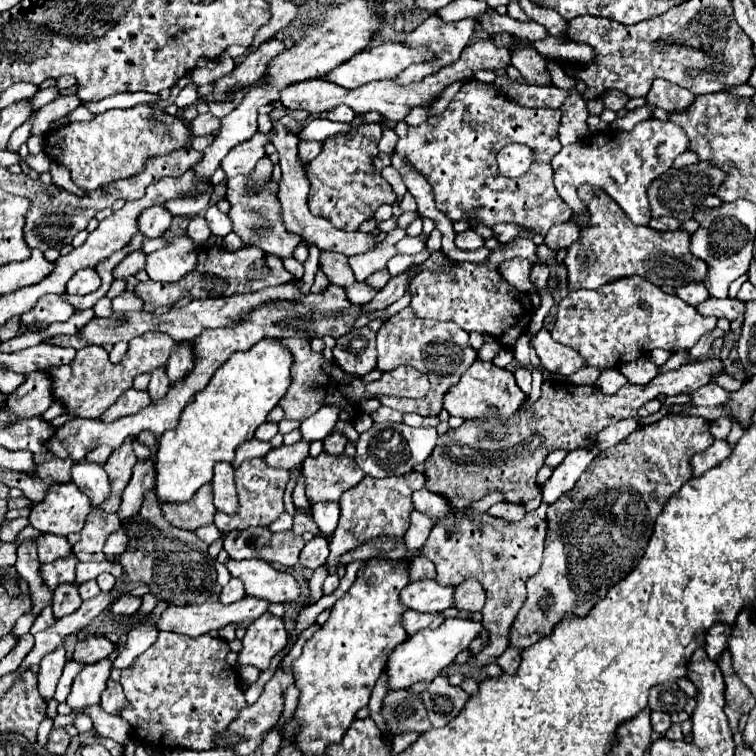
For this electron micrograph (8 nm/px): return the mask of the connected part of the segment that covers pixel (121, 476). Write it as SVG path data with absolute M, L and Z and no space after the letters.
M128 436L124 440L124 444L120 448L116 448L108 462L104 464L104 470L108 472L110 476L110 484L112 484L112 496L100 506L102 510L106 512L116 512L118 506L120 506L120 496L122 496L122 490L126 488L126 484L130 482L130 476L132 476L132 468L136 464L136 454L132 450L132 442L134 438Z

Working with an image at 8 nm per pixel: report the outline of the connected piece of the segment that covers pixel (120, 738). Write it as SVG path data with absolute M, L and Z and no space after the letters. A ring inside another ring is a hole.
M100 706L98 708L88 708L88 716L92 718L94 728L96 728L96 732L100 736L112 738L112 740L116 740L120 744L124 744L124 742L128 742L132 738L132 728L124 718L108 716L108 714L104 714L104 710Z

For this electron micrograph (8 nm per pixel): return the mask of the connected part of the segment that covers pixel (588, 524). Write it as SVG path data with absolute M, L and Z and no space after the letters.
M670 412L662 420L634 430L626 440L600 452L580 476L576 488L568 492L568 496L556 500L556 504L548 506L548 536L544 544L546 548L542 568L528 580L528 598L512 624L510 646L496 660L504 672L514 674L520 664L520 652L542 636L550 634L560 618L566 614L584 616L608 594L612 586L616 586L620 580L624 580L624 576L628 576L628 572L632 572L648 546L654 522L660 516L662 506L672 496L672 492L678 492L682 484L692 478L692 456L704 452L704 448L708 448L712 442L714 436L710 434L710 422L706 418Z

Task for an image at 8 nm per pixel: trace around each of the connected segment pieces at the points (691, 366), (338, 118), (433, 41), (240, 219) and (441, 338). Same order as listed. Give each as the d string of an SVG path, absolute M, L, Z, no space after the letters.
M694 360L680 366L678 370L658 374L644 386L626 384L612 396L602 394L596 386L544 382L542 396L538 398L538 402L534 402L532 408L528 408L524 402L522 410L508 420L496 420L496 416L492 416L492 420L464 420L460 428L448 430L444 436L440 436L436 452L432 452L432 456L416 470L424 472L424 476L428 478L426 488L430 492L448 496L448 500L452 500L452 504L456 504L458 508L466 508L494 490L504 492L506 502L524 504L538 496L534 476L542 468L546 454L554 450L570 452L576 448L584 448L584 442L592 446L598 432L620 420L634 418L638 414L638 408L648 400L660 394L676 396L682 392L694 392L720 374L724 374L722 360Z
M336 106L336 108L332 108L326 116L328 116L330 120L334 120L334 122L350 122L350 120L354 118L354 112L352 112L352 108L348 108L348 106Z
M430 16L426 18L404 42L410 48L424 46L430 52L436 54L436 60L424 62L418 66L408 68L408 72L402 72L396 82L398 84L408 84L414 80L422 80L430 72L438 72L442 66L448 66L460 58L460 52L466 48L472 30L474 30L476 20L460 20L460 22L444 22L440 16Z
M246 176L228 178L226 184L226 200L230 202L228 218L232 220L232 232L236 232L244 246L258 246L268 254L276 254L280 258L292 258L296 246L302 242L296 234L288 232L282 222L282 204L278 200L278 184L270 178L264 182L260 190L252 190L254 180L248 180Z
M412 308L400 310L378 330L378 368L388 372L388 366L400 366L400 362L418 368L430 380L430 392L418 400L402 400L392 396L382 396L380 402L398 410L402 414L420 414L420 416L438 416L442 410L442 400L446 392L460 380L462 372L466 372L476 360L476 350L468 342L468 332L452 322L438 320L422 320L412 316Z

